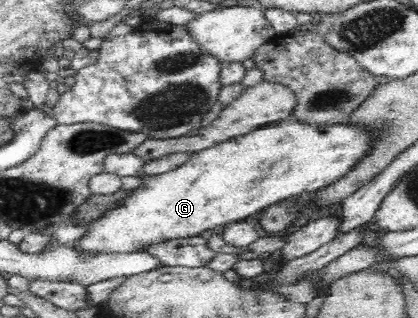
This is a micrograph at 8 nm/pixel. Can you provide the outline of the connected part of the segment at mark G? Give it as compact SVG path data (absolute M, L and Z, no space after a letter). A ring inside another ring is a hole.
M295 114L290 115L243 136L190 153L177 169L159 177L143 177L143 184L135 189L135 193L129 199L123 199L121 207L93 221L89 225L89 235L75 245L93 250L139 250L145 242L195 235L219 225L252 218L254 213L279 200L301 193L317 192L347 177L390 135L387 127L389 124L385 122L371 126L351 120L315 124L299 120Z

